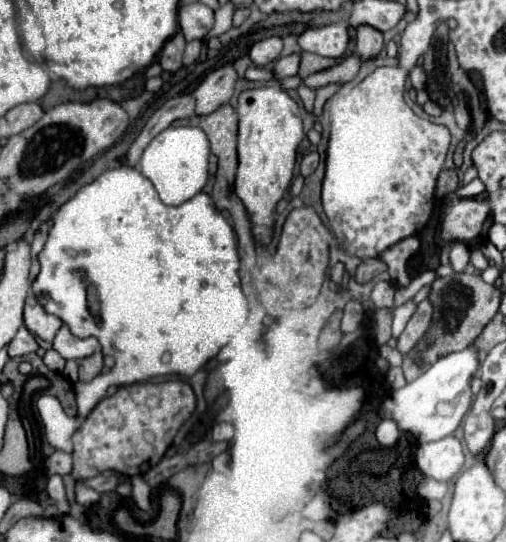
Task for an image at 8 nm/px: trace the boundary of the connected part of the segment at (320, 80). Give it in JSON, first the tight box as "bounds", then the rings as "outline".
{"bounds":[303,55,361,89],"outline":[[[351,55],[351,57],[345,57],[341,63],[337,63],[331,69],[313,73],[303,83],[311,89],[319,89],[319,87],[325,87],[325,85],[331,85],[331,83],[341,83],[343,85],[343,83],[349,83],[357,75],[359,67],[361,67],[359,59],[355,55]]]}

